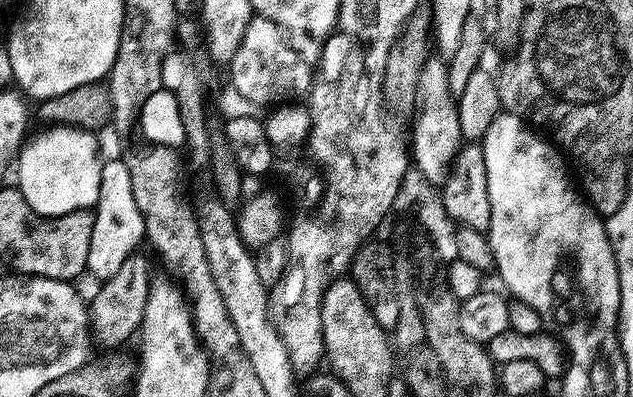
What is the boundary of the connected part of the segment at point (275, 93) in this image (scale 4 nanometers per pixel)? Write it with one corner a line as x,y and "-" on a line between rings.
254,16
250,21
239,51
227,66
228,80
239,89
244,98
260,107
277,107
282,103
293,103
310,92
314,81
314,70
289,46
282,29
265,17

